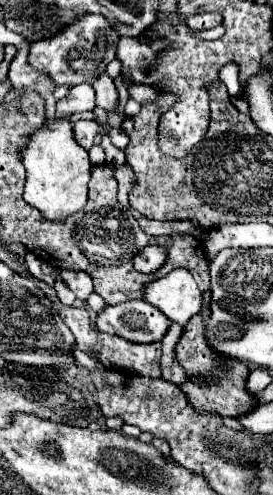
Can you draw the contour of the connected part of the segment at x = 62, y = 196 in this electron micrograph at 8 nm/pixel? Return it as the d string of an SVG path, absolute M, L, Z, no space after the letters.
M68 118L44 120L44 124L30 134L28 144L20 150L20 160L26 168L24 200L38 208L44 218L60 220L86 206L90 160L88 152L76 142L72 122Z

